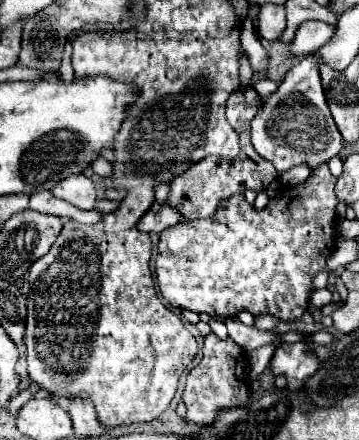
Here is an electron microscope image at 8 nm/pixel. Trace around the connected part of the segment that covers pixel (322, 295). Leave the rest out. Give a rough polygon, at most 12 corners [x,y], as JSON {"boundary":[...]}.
{"boundary":[[318,289],[311,295],[307,312],[315,311],[332,301],[328,289]]}

